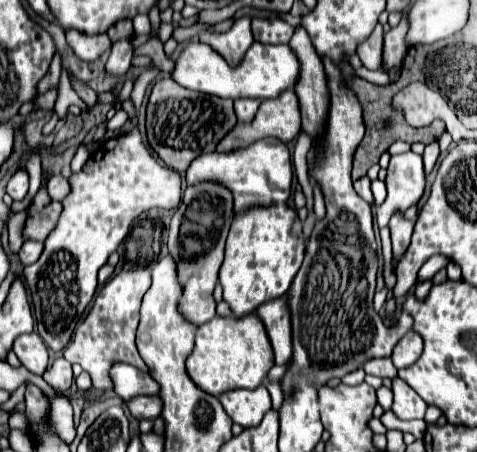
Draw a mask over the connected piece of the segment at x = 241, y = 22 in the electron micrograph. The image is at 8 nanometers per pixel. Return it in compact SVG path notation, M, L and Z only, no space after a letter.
M248 16L238 18L234 22L234 26L228 32L224 32L224 34L202 32L200 34L200 42L210 44L218 54L224 56L224 60L228 64L232 64L236 68L236 64L240 64L240 60L244 58L244 52L254 42L252 30L250 30L250 18Z

